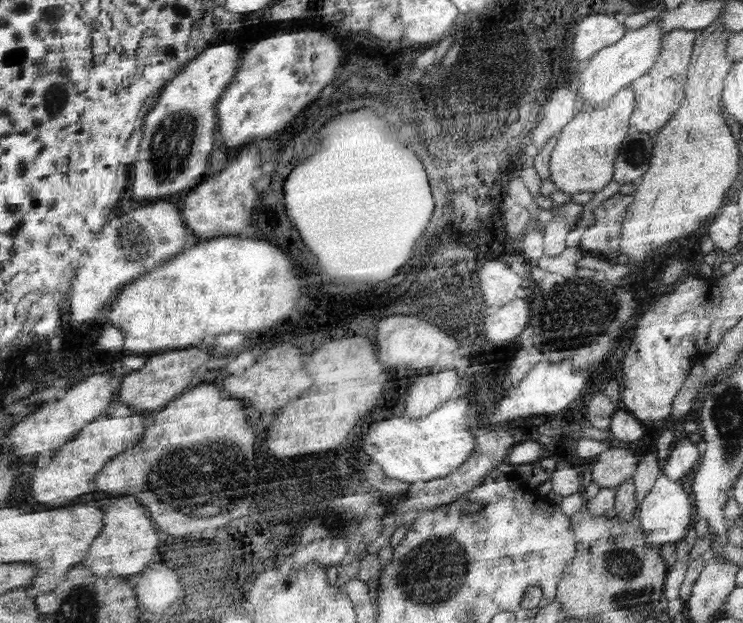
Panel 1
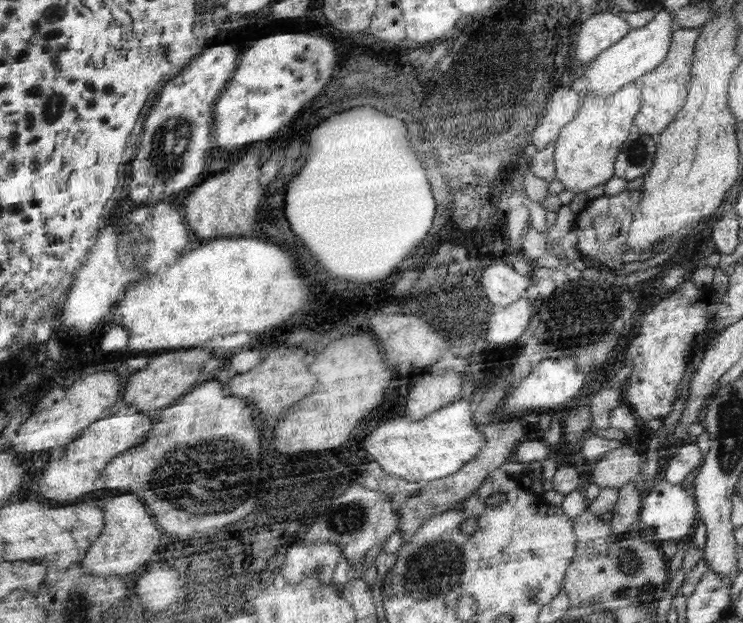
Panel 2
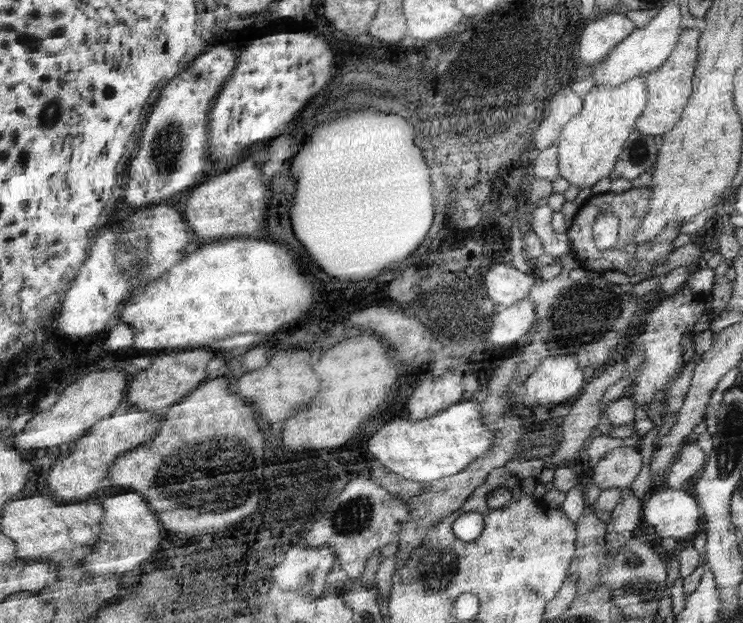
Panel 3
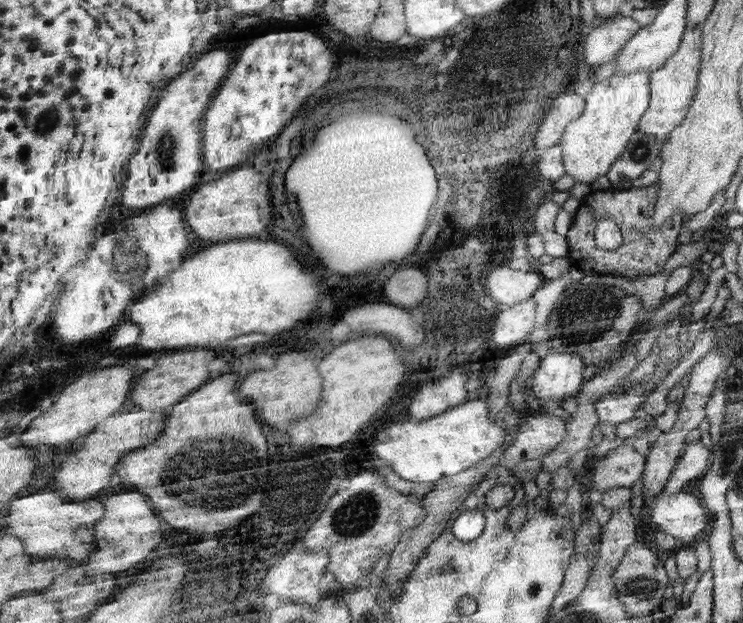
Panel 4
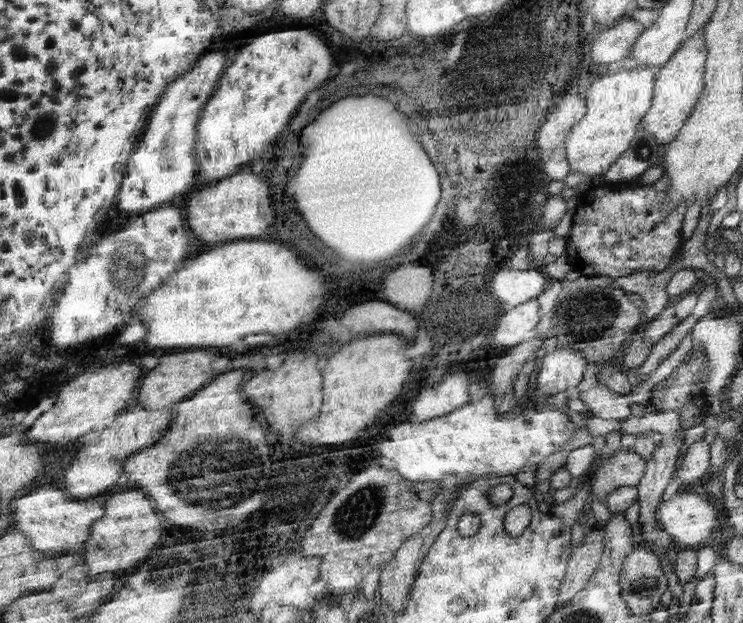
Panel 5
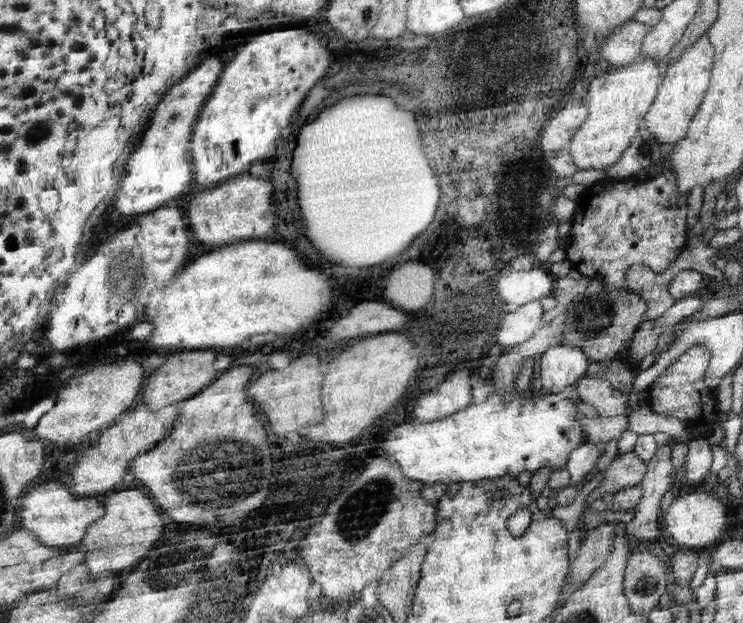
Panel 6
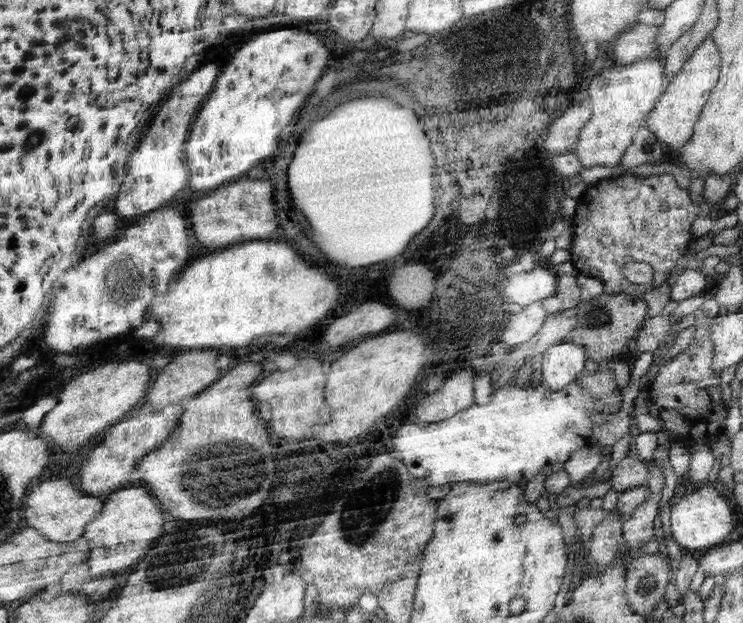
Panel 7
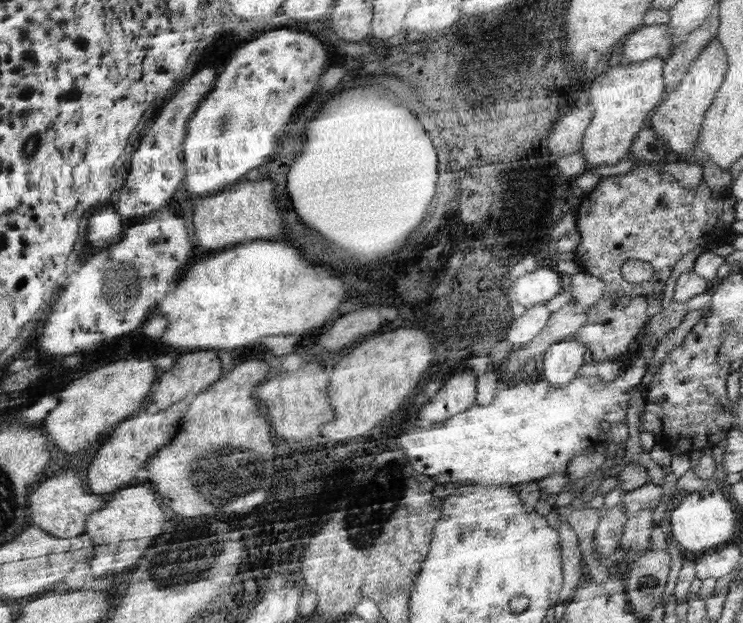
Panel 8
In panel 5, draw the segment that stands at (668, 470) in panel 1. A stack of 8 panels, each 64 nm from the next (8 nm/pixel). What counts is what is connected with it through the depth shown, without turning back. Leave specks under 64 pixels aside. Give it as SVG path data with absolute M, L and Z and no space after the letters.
M695 442L693 446L689 446L689 452L681 458L679 470L677 470L675 478L671 480L669 488L665 490L665 498L663 500L671 500L673 496L677 496L677 492L679 492L679 488L683 484L697 482L699 478L705 478L709 472L711 472L711 466L709 466L709 444Z

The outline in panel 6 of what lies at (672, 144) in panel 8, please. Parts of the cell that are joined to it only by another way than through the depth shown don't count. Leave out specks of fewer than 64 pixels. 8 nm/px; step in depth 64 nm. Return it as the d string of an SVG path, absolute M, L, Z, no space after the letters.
M703 34L685 54L681 54L671 64L665 64L665 68L663 68L665 80L661 84L659 96L643 122L643 128L651 130L665 148L671 148L673 144L677 144L689 136L693 118L701 110L701 104L709 90L709 82L711 82L709 68L713 64L713 56L715 56L715 48L709 42L709 38Z

